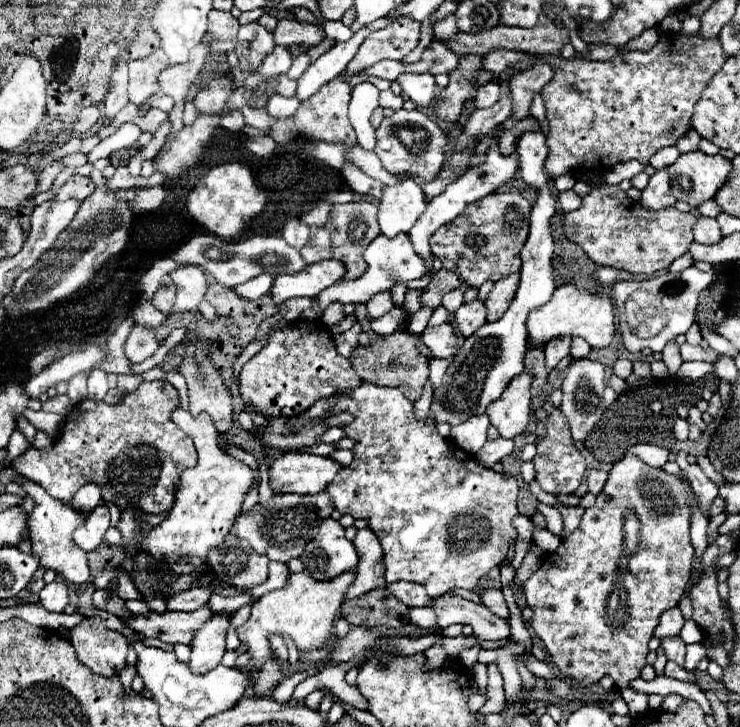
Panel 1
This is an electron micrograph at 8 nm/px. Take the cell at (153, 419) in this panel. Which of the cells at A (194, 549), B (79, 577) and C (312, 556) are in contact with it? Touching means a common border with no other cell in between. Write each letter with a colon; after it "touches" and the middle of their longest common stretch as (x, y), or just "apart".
A: touches (187, 436)
B: touches (45, 490)
C: apart

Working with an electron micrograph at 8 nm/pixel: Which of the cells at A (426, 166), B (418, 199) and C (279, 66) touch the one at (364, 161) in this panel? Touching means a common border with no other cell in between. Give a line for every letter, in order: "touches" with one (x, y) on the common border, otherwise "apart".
A: touches (385, 167)
B: touches (395, 183)
C: apart

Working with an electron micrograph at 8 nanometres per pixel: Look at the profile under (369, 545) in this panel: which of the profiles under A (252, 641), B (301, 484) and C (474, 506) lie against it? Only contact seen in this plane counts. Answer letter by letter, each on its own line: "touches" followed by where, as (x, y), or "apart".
A: touches (349, 585)
B: apart
C: touches (382, 552)

